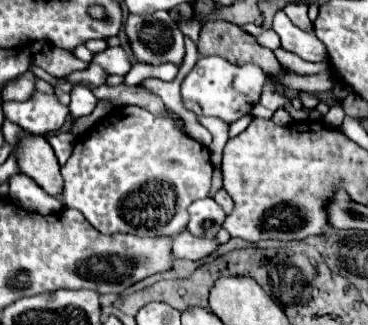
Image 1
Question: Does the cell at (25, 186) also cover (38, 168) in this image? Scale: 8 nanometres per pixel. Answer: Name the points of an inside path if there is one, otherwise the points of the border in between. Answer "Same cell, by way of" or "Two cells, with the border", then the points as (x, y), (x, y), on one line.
Two cells, with the border (21, 171), (24, 174), (31, 176), (48, 194), (57, 197)

